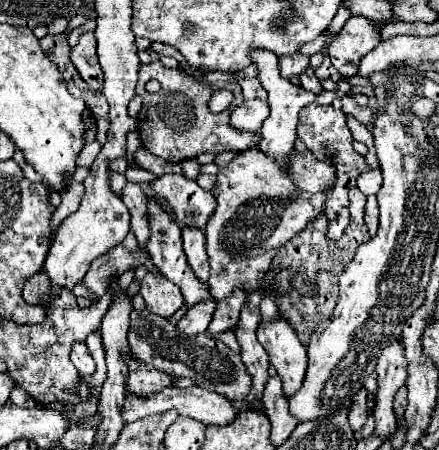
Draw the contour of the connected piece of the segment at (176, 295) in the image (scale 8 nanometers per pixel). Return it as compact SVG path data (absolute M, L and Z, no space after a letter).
M148 273L140 281L140 295L144 297L146 309L160 317L170 317L184 305L180 287L176 287L172 281L164 279L164 275L160 275L160 273L158 275Z

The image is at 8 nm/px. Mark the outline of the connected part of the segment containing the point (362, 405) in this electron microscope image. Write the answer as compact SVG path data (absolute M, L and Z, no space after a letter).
M360 389L360 393L352 401L354 405L352 405L352 411L348 413L348 419L350 419L350 427L354 431L362 429L364 423L366 423L366 417L368 417L368 413L366 413L366 397L368 397L366 389Z

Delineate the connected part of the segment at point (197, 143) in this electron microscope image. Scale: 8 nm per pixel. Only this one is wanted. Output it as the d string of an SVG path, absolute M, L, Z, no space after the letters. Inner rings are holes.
M154 61L148 65L142 63L140 73L138 73L138 85L136 85L136 95L142 97L142 111L138 113L138 133L142 139L142 145L152 155L162 157L168 163L180 163L184 159L194 159L200 153L212 153L212 155L218 155L222 151L238 153L238 151L246 151L246 149L252 149L254 145L258 145L262 135L244 133L244 131L238 131L230 125L232 109L244 101L240 85L226 83L220 87L186 77L180 67L168 69L160 61ZM150 79L160 81L162 89L158 93L148 93L144 89L146 81L150 81ZM220 87L230 89L234 93L234 101L230 103L230 107L226 111L214 115L206 103L208 103L210 95Z

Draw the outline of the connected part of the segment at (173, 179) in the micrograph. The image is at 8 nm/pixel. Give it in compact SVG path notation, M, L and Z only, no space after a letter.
M162 175L152 183L152 189L172 207L176 221L188 227L206 227L216 209L214 195L184 175Z

